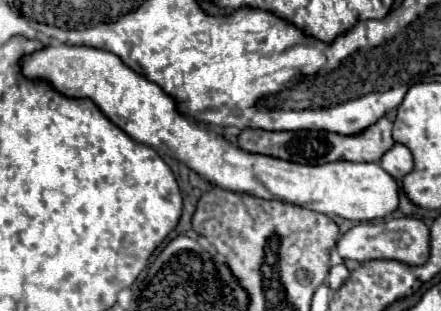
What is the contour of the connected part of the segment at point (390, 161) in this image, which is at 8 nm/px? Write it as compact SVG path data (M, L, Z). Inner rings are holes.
M394 142L394 146L380 158L380 166L396 180L402 180L404 174L412 172L412 154L410 150L400 144L400 142Z

